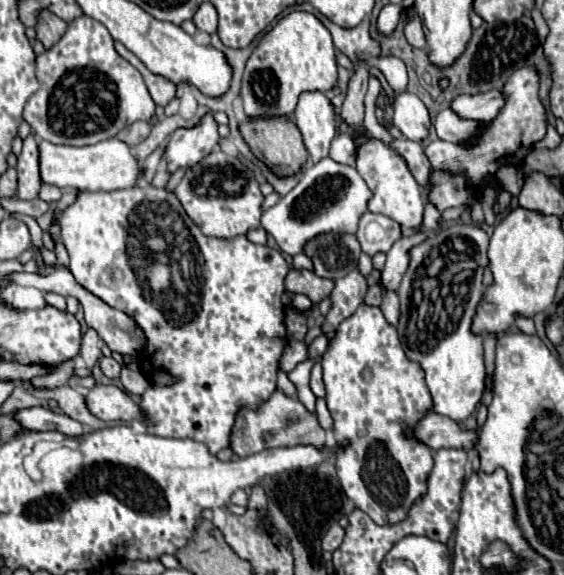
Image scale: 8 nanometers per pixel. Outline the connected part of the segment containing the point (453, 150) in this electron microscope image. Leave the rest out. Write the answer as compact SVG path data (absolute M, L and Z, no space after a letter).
M524 66L516 70L508 84L504 86L506 106L488 126L482 128L478 138L470 142L470 146L450 144L444 140L436 140L424 148L432 168L448 168L448 172L464 172L474 188L480 188L484 182L494 180L494 172L504 164L520 164L524 156L530 152L532 144L546 134L546 108L538 98L540 76L534 66Z

